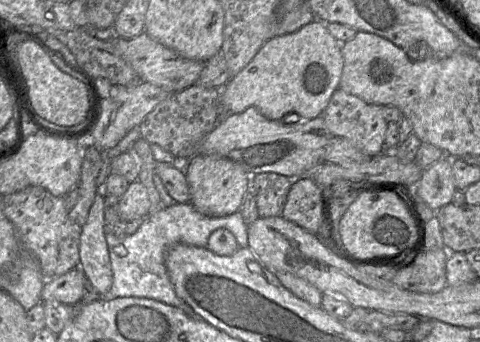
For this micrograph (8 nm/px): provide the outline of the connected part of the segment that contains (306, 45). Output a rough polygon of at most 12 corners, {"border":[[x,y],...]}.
{"border":[[315,19],[264,43],[220,90],[230,113],[311,120],[341,44]]}

